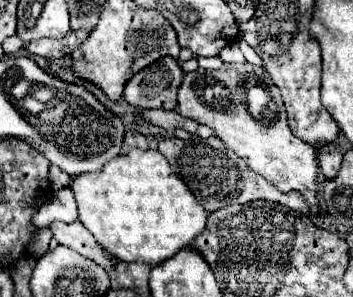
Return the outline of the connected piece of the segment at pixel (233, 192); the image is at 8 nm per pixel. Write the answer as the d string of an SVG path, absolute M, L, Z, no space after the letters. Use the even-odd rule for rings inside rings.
M177 137L161 139L159 141L159 153L165 155L165 159L169 161L173 173L179 179L183 179L183 183L191 189L195 199L207 211L215 211L215 209L221 209L221 207L231 205L231 203L249 203L249 201L265 199L265 201L281 203L285 207L293 209L293 211L299 211L299 213L307 215L307 217L313 217L311 211L309 211L309 205L307 205L307 201L301 193L297 193L297 191L281 193L265 177L251 171L247 167L247 163L241 161L239 155L229 151L217 137L209 137L209 139L193 137L189 141L183 141L183 139L177 139Z

